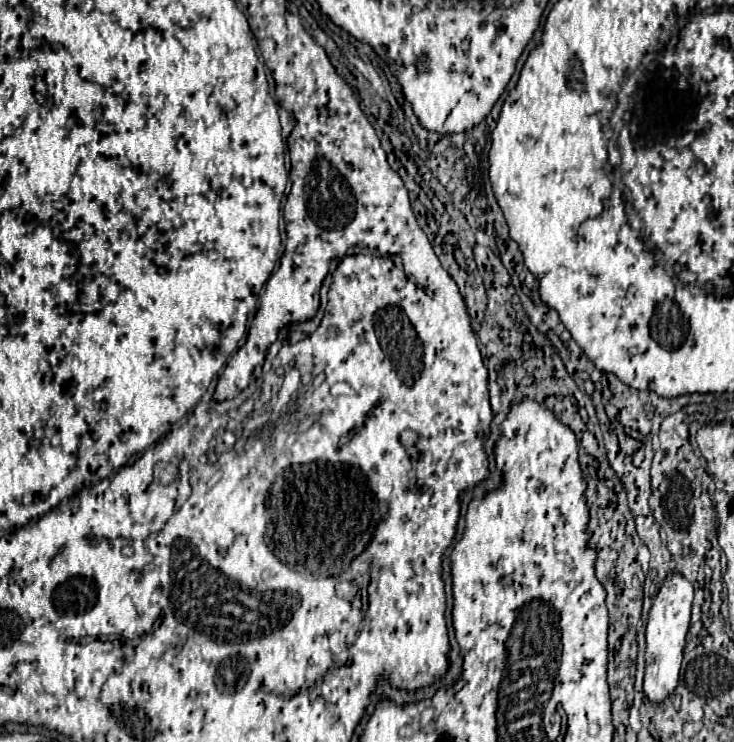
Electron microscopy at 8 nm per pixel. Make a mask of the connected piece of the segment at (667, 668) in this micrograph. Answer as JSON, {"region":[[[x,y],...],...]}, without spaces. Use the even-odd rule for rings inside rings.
{"region":[[[671,571],[657,597],[653,599],[649,621],[647,621],[647,649],[645,649],[645,679],[643,693],[651,703],[663,703],[671,693],[675,693],[679,683],[679,671],[683,661],[683,647],[689,629],[693,603],[693,585],[679,571]]]}

